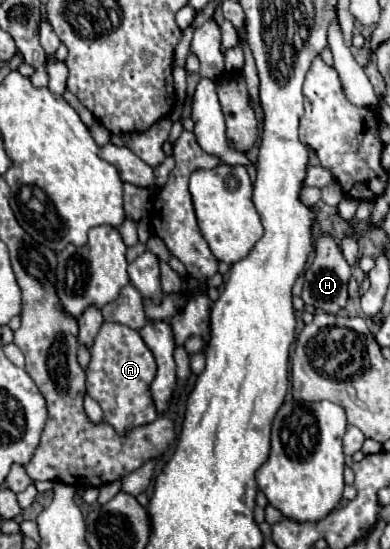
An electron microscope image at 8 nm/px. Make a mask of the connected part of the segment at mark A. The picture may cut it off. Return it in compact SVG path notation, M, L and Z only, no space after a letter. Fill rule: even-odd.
M102 324L94 346L90 348L92 360L86 368L86 392L102 406L104 422L108 422L120 436L130 428L150 424L158 418L150 398L150 382L156 376L156 360L140 334L122 324Z

